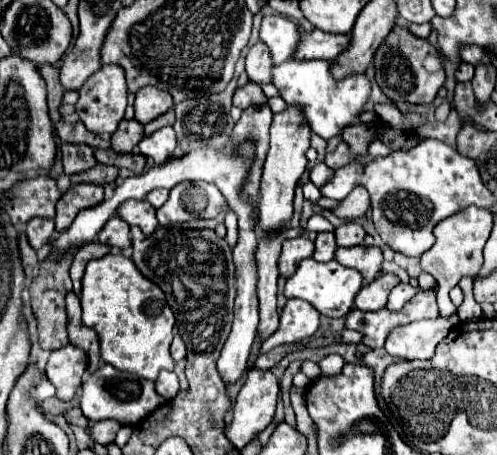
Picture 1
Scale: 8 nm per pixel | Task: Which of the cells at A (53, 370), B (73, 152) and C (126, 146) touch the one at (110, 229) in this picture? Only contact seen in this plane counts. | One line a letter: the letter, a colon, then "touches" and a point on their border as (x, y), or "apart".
A: apart
B: apart
C: apart

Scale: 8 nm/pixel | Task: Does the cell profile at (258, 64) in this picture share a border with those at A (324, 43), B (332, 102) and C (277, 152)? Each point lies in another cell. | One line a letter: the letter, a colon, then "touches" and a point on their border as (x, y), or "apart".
A: apart
B: touches (270, 72)
C: apart

